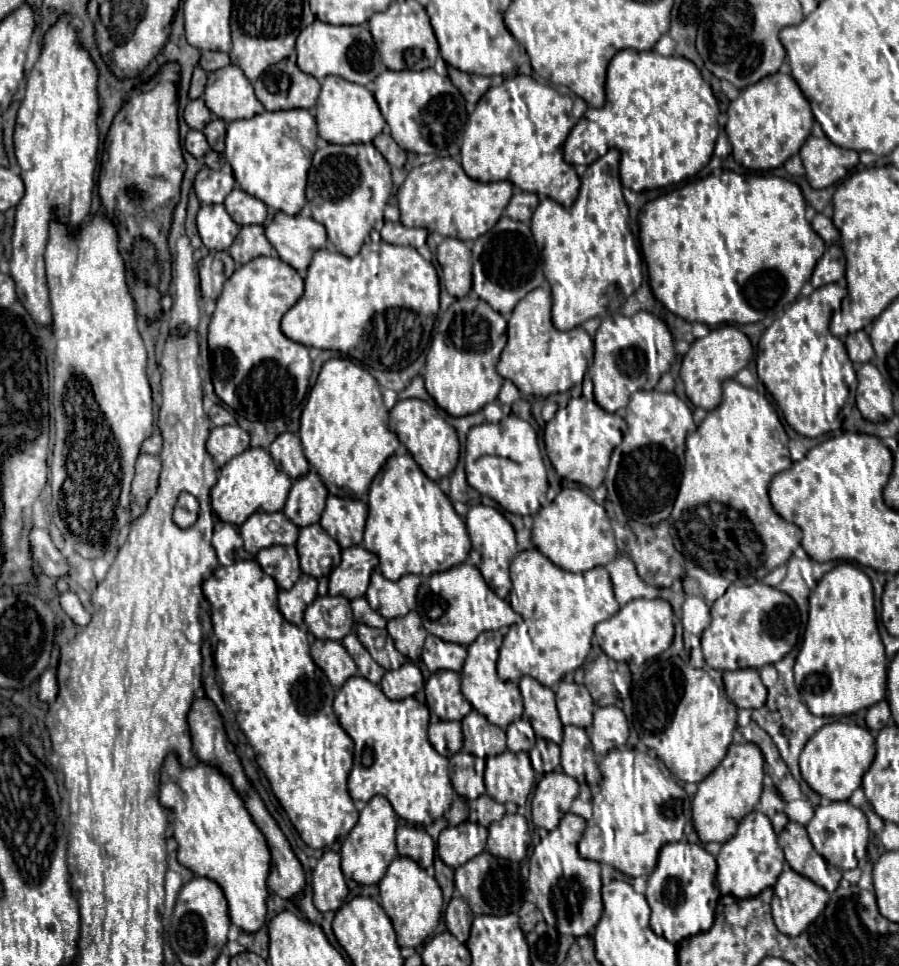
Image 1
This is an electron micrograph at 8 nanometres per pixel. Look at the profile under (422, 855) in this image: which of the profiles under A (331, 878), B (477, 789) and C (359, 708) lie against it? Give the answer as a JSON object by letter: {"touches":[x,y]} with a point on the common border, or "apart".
{"A":"apart","B":"apart","C":{"touches":[413,823]}}

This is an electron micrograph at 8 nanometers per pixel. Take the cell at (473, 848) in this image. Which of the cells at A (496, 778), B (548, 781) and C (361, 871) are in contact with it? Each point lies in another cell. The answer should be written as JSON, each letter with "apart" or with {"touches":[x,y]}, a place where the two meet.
{"A":"apart","B":"apart","C":"apart"}

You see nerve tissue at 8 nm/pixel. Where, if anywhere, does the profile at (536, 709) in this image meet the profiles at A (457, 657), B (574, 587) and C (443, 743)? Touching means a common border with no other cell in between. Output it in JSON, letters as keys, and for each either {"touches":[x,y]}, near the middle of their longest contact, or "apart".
{"A":"apart","B":{"touches":[536,680]},"C":"apart"}

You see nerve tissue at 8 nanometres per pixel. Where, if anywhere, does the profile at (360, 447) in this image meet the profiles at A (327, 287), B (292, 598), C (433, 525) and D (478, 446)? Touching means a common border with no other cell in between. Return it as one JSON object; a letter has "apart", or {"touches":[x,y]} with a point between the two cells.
{"A":{"touches":[355,360]},"B":"apart","C":{"touches":[379,472]},"D":"apart"}

